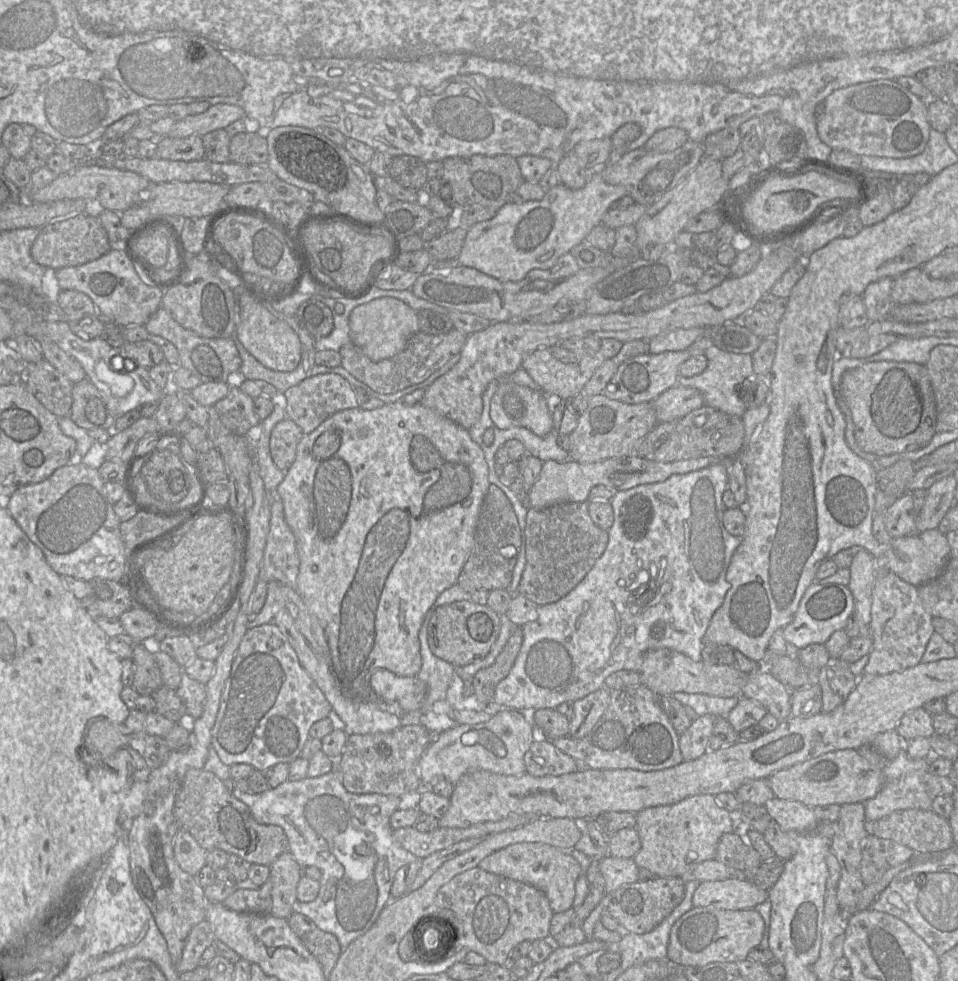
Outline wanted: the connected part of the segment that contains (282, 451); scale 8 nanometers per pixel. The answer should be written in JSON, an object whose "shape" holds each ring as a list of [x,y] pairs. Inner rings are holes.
{"shape":[[[288,417],[273,428],[270,436],[271,457],[283,472],[286,472],[294,462],[297,446],[303,436],[301,428]]]}

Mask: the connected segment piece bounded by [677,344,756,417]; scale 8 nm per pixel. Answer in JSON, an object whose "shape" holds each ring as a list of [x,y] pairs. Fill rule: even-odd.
{"shape":[[[714,344],[705,352],[707,357],[706,369],[695,376],[683,377],[679,375],[678,385],[698,389],[704,398],[705,405],[713,407],[729,415],[742,417],[747,404],[747,395],[756,374],[753,370],[752,355],[723,351]]]}

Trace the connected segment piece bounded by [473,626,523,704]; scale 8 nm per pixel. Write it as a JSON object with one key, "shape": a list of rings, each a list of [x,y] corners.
{"shape":[[[515,626],[511,636],[501,653],[488,667],[480,669],[473,678],[476,697],[484,704],[493,702],[494,691],[497,684],[505,678],[521,649],[523,643],[523,631]]]}

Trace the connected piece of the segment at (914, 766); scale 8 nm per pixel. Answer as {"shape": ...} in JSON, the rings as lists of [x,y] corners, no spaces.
{"shape":[[[904,750],[893,760],[887,761],[882,769],[884,785],[879,793],[863,803],[867,821],[879,820],[894,811],[919,809],[932,810],[932,799],[923,784],[923,774],[928,771],[929,758],[913,759]]]}

